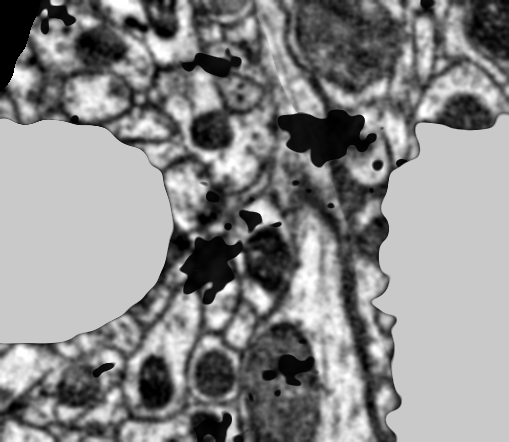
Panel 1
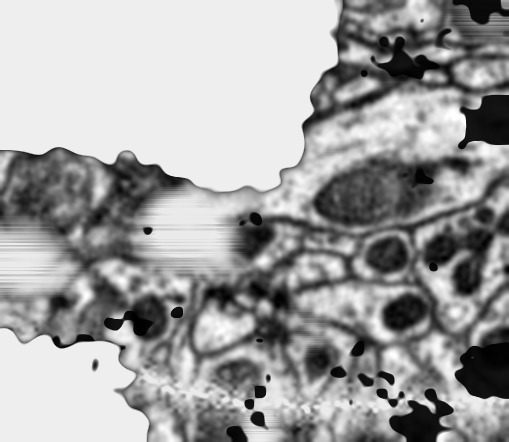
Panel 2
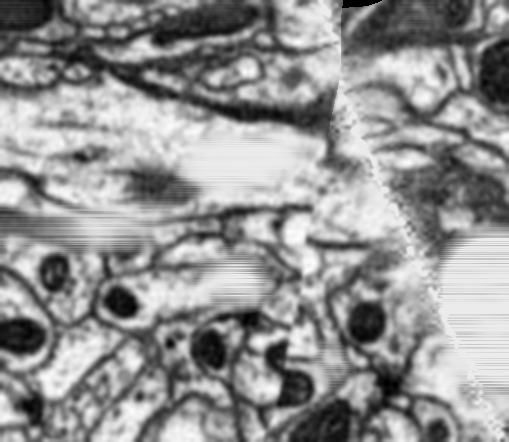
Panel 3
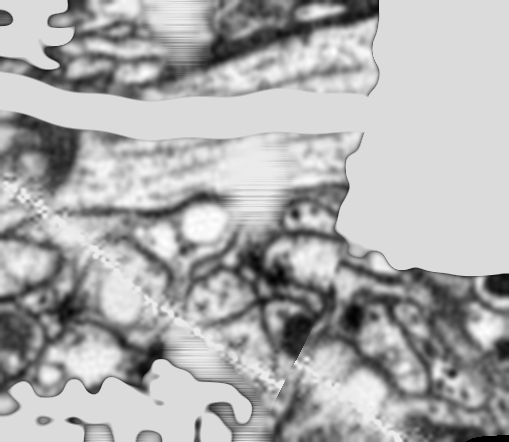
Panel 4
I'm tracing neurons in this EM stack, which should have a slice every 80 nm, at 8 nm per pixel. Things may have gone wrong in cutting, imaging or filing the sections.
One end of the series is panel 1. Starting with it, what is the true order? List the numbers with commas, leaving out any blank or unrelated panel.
1, 2, 3, 4

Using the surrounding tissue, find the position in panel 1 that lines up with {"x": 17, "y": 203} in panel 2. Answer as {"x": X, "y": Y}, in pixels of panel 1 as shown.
{"x": 343, "y": 3}

